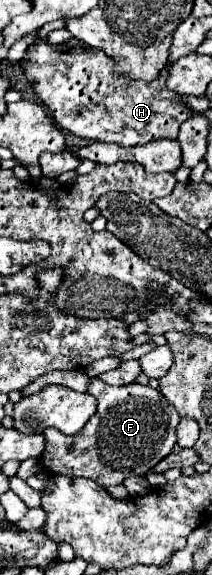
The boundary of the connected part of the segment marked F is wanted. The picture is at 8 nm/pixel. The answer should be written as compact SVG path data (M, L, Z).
M95 377L87 393L95 393L93 397L99 401L99 405L97 413L87 421L87 425L79 433L43 433L45 451L41 455L41 465L49 469L53 475L89 477L101 483L101 487L109 487L123 483L127 477L145 475L173 451L173 445L177 441L179 413L159 391L139 383L113 387Z

